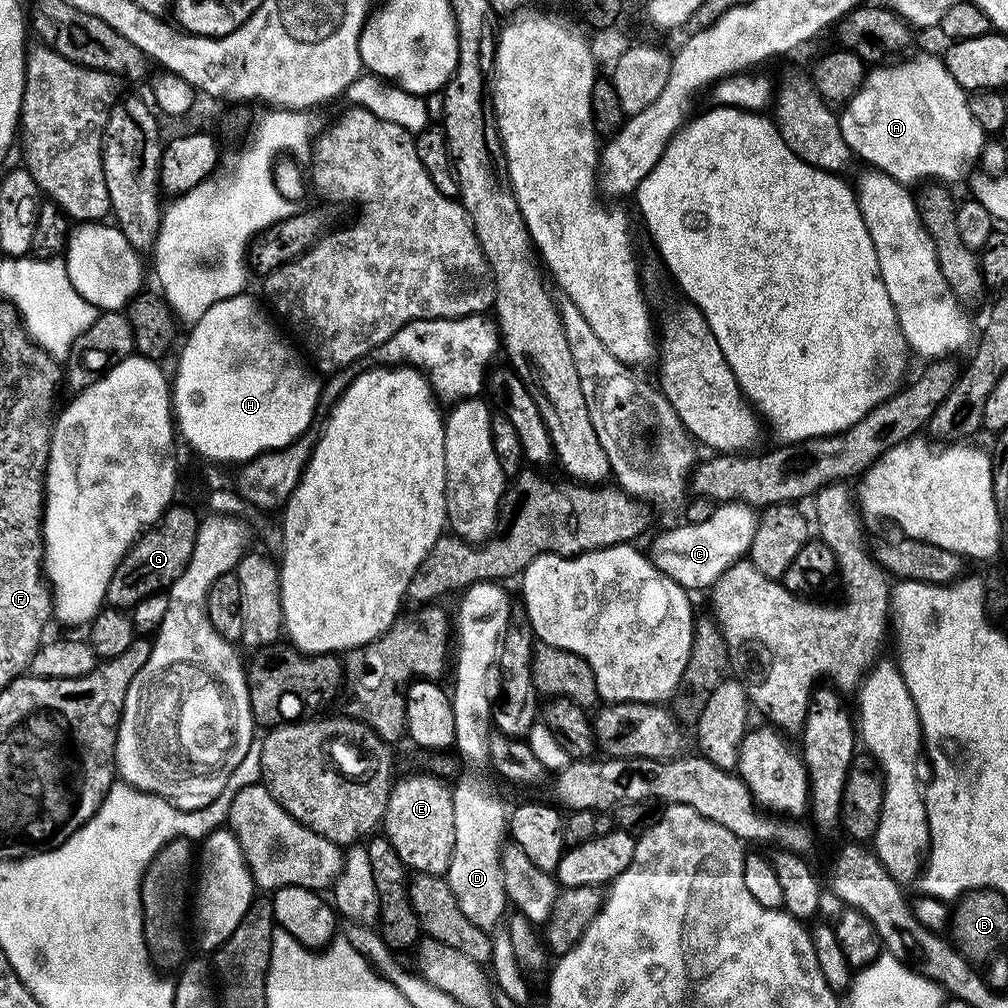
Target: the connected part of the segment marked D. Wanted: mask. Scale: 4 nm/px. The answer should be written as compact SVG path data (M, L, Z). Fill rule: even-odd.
M462 780L453 787L454 804L454 848L444 875L462 914L478 926L490 932L503 919L508 908L505 884L501 874L501 850L507 833L508 812L503 804L482 783ZM496 925L496 926L495 926Z

